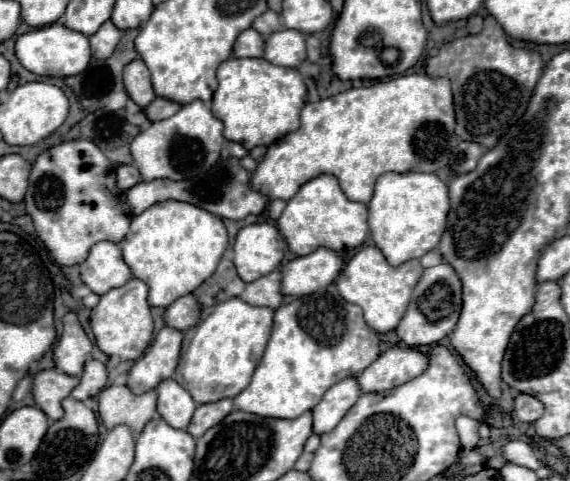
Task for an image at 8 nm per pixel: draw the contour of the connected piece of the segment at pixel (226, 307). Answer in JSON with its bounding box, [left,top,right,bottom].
[173,298,273,404]

